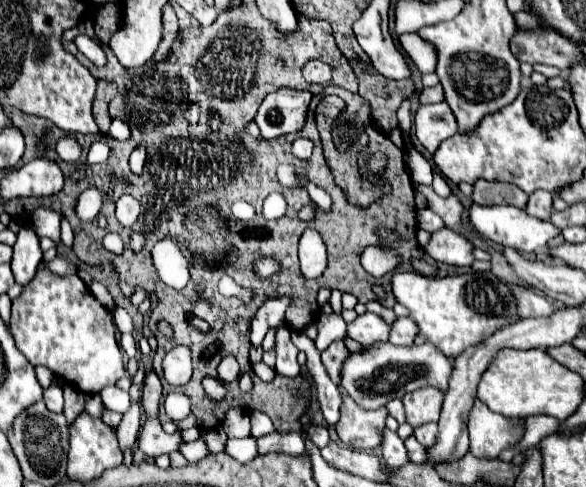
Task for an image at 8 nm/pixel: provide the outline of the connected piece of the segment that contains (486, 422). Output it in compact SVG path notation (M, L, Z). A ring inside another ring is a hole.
M475 398L469 412L471 454L479 458L497 458L505 448L515 446L525 428L511 428L511 418L491 412L479 398Z

